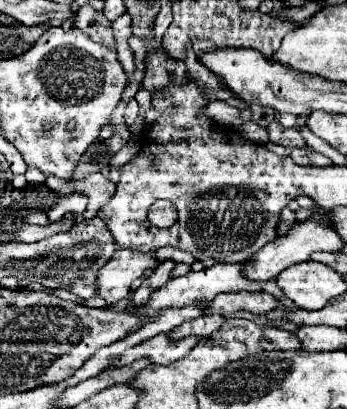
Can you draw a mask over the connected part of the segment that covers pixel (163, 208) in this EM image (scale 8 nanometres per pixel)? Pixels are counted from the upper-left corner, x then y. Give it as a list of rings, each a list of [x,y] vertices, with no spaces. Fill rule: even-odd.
[[[164,199],[154,201],[152,209],[148,211],[148,221],[156,227],[170,227],[172,223],[176,223],[176,207]]]

